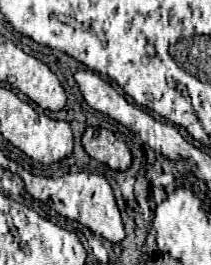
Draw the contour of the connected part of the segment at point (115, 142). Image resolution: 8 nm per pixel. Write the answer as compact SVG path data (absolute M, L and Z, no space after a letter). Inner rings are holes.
M89 126L83 132L81 144L91 158L107 164L113 170L127 170L131 164L131 152L129 152L127 144L105 128Z

